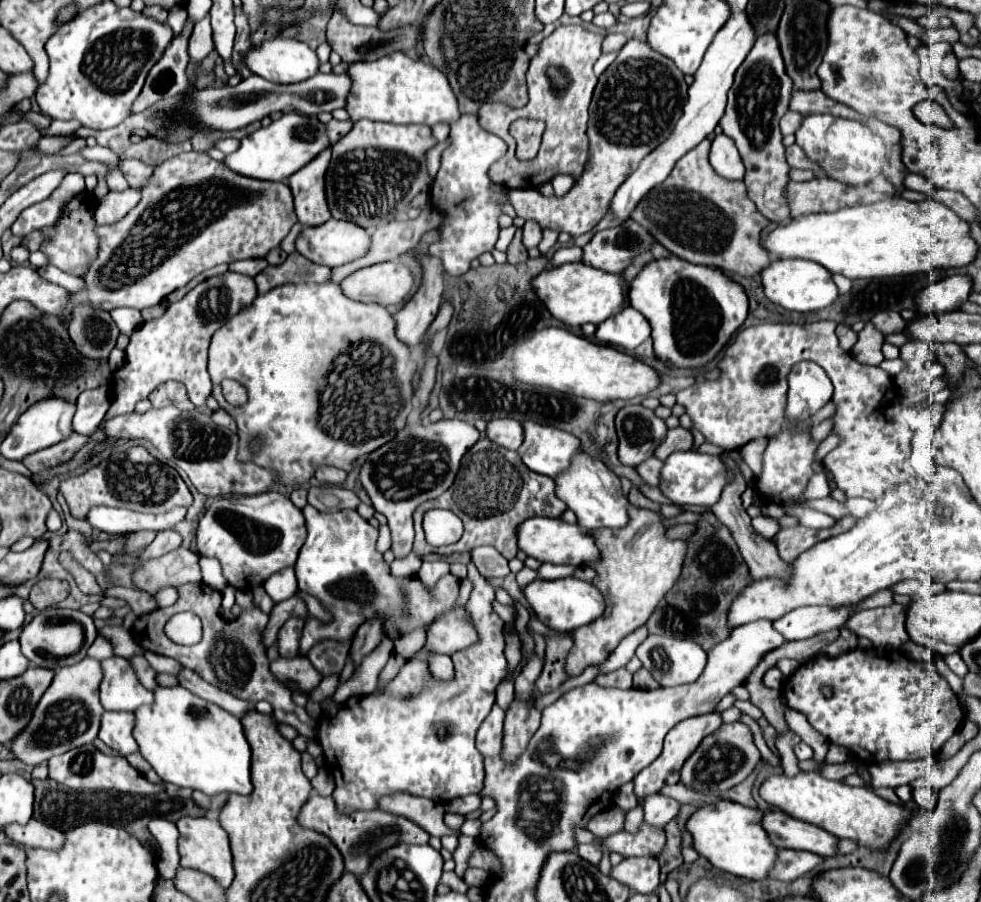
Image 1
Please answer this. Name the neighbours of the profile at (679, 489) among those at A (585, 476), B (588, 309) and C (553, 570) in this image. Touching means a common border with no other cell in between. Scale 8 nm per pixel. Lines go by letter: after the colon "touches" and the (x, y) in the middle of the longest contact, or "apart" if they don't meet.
A: apart
B: apart
C: apart

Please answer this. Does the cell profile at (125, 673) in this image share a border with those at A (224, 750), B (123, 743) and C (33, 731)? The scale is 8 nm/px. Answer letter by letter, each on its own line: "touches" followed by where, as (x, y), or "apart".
A: touches (146, 704)
B: touches (120, 710)
C: touches (99, 686)

